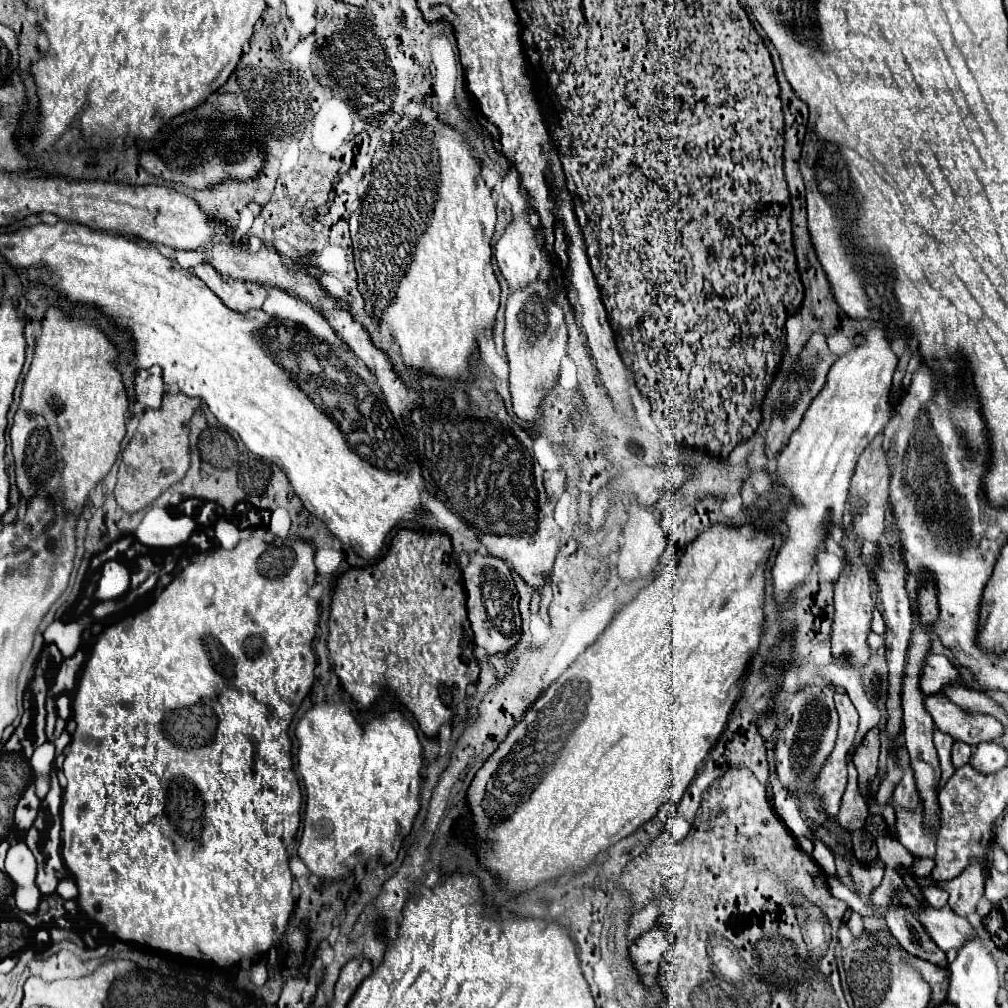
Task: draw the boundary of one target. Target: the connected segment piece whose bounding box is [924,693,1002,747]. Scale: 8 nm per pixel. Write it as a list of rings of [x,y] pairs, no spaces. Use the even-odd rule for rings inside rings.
[[[940,693],[926,695],[924,707],[930,713],[934,725],[942,733],[948,733],[954,741],[964,741],[970,747],[976,747],[982,741],[996,741],[1002,735],[1000,721],[986,715],[980,717],[964,715],[964,711],[960,711],[954,703],[950,703]]]

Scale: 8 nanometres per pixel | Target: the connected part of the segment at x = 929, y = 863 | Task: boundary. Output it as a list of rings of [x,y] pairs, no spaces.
[[[914,859],[912,863],[912,875],[914,877],[928,877],[934,869],[934,859]]]

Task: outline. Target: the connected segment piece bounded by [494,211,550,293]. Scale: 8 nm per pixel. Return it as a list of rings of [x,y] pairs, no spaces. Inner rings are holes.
[[[526,211],[506,227],[504,235],[496,243],[496,253],[494,255],[496,255],[502,279],[510,287],[510,293],[524,291],[528,287],[528,283],[536,281],[538,277],[548,277],[550,275],[550,273],[540,273],[542,261],[544,261],[544,251],[542,251],[542,247],[540,247],[540,243],[536,239],[536,229],[530,223],[530,215]]]

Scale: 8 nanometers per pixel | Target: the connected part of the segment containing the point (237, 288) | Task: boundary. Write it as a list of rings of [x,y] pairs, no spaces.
[[[210,263],[196,265],[192,269],[192,273],[198,275],[200,279],[204,279],[206,287],[212,289],[224,301],[224,305],[230,307],[232,311],[246,313],[250,309],[260,309],[266,299],[266,291],[258,283],[230,279],[230,277],[218,273]]]

